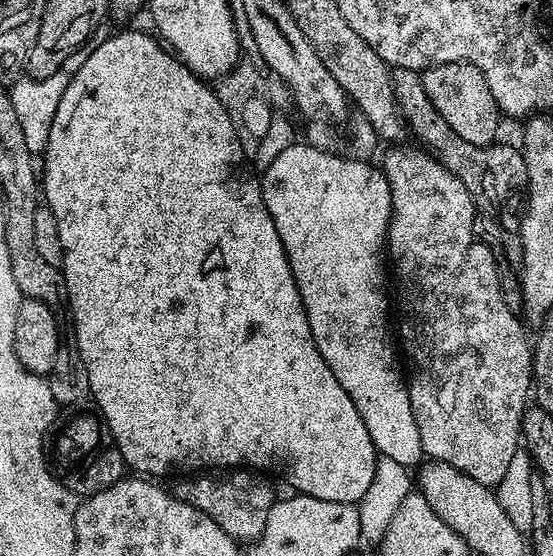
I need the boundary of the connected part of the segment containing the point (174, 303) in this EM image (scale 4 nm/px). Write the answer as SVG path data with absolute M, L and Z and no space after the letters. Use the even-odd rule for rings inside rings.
M117 32L109 36L98 48L89 52L89 57L82 62L69 78L69 85L60 99L59 108L55 118L51 121L51 130L48 135L46 148L43 153L45 160L45 176L40 177L39 184L43 189L43 200L55 214L55 222L59 226L59 242L63 242L63 262L60 269L65 273L65 295L67 308L73 311L73 336L79 354L83 358L83 366L87 366L87 382L89 383L89 395L96 411L99 413L106 426L111 430L113 441L126 465L134 468L134 473L144 474L149 478L161 478L168 472L177 472L180 468L197 468L193 470L264 470L266 473L274 472L282 476L290 484L294 493L311 498L323 498L323 502L343 502L344 504L360 504L363 494L367 494L367 486L371 486L371 478L375 476L375 466L379 459L376 446L371 442L371 434L367 434L367 426L363 418L359 418L359 410L355 410L355 402L347 398L347 390L335 382L335 374L331 374L331 366L323 362L323 354L315 346L315 338L311 334L311 326L307 322L307 314L303 310L303 302L299 298L299 290L295 286L295 278L291 274L291 266L285 257L283 242L279 238L279 230L275 230L275 222L271 222L271 214L267 214L267 206L261 197L261 185L258 177L252 176L245 169L247 164L247 152L241 149L242 137L239 135L238 125L229 117L226 105L217 97L216 91L206 81L202 80L181 63L172 51L166 50L152 35L145 32Z

